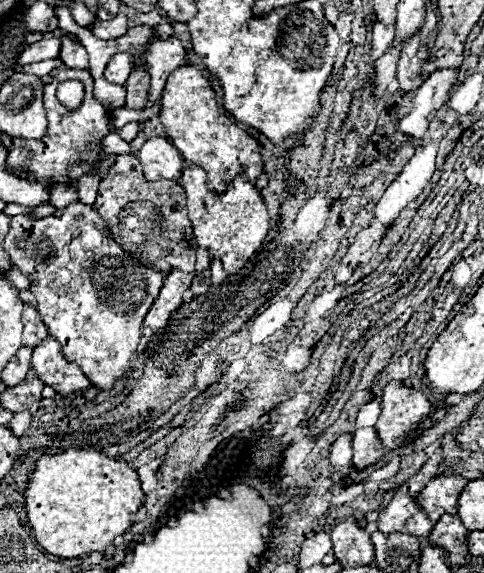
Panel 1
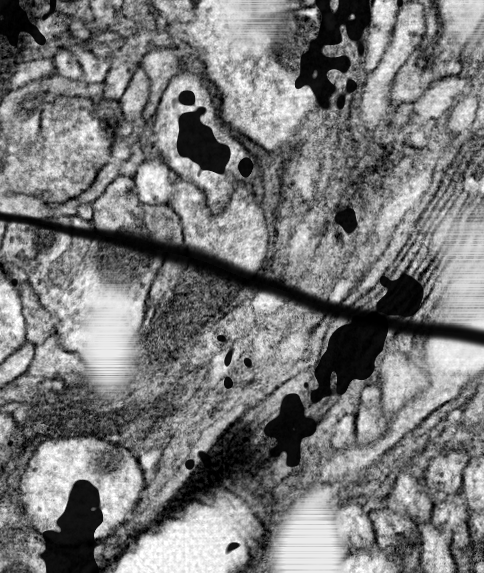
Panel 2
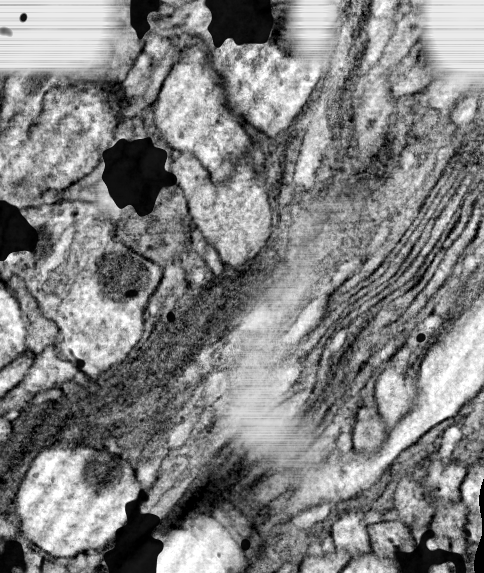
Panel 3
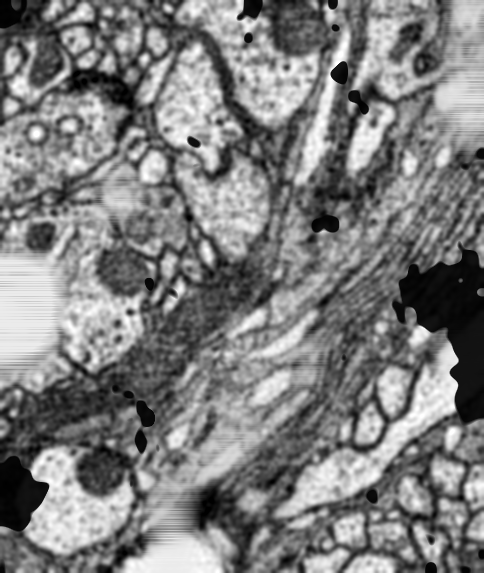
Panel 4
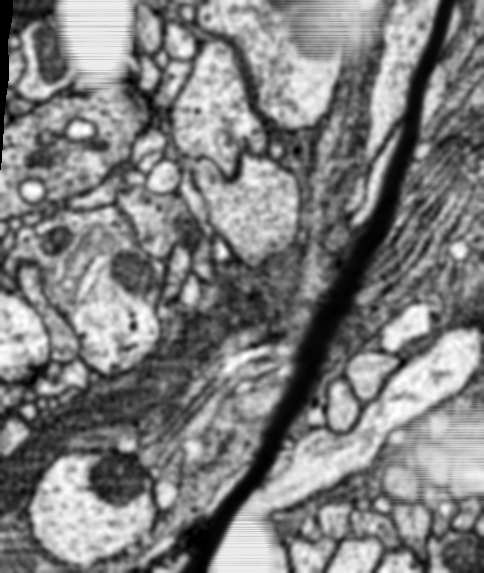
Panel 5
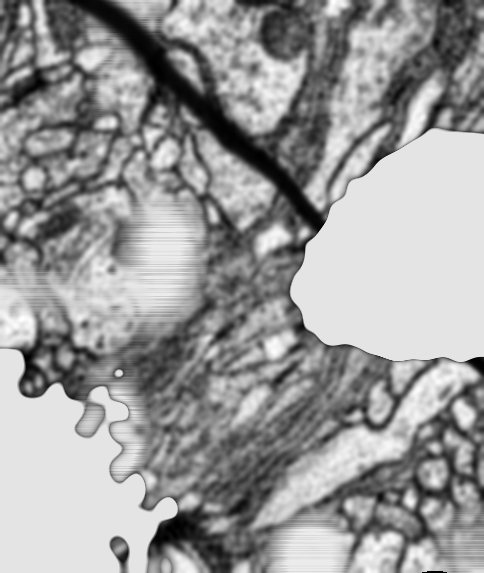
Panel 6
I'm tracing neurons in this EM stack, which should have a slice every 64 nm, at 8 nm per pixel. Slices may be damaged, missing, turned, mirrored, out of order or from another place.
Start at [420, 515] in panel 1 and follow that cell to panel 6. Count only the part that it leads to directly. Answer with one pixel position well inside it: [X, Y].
[433, 474]

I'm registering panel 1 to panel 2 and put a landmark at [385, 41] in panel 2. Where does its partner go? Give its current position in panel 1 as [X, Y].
[386, 33]

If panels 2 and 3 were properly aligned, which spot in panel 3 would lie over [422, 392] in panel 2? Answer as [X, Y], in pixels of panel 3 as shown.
[419, 410]

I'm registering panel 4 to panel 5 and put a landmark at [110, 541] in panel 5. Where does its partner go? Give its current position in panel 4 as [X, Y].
[89, 532]

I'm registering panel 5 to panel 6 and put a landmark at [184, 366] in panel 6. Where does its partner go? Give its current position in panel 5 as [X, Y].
[191, 385]

